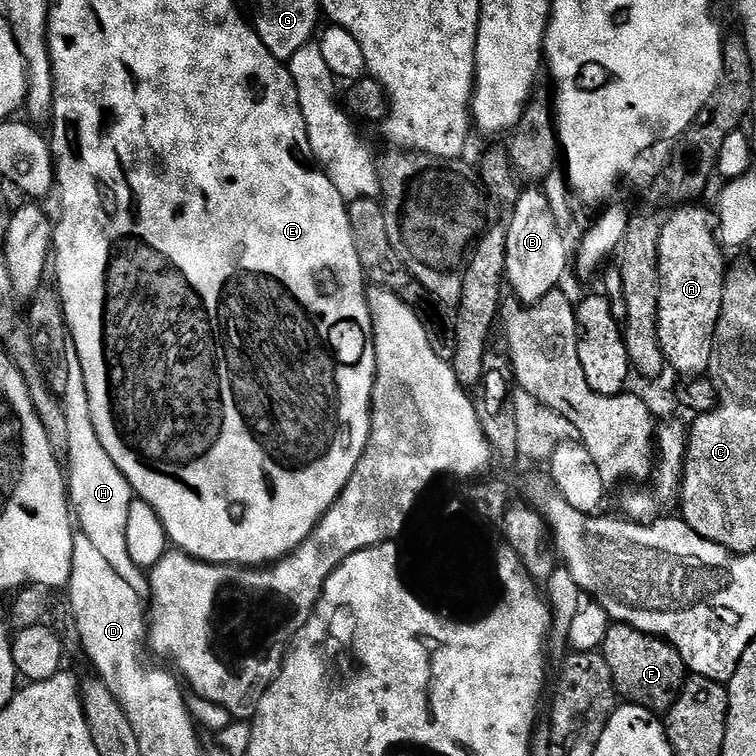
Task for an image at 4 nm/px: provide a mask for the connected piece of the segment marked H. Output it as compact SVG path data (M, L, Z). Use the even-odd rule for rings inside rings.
M69 346L66 350L69 382L62 396L64 413L66 414L66 438L68 447L68 464L66 460L66 483L71 511L79 531L90 538L90 543L102 554L102 558L117 572L138 598L147 601L152 594L152 583L145 569L130 558L130 550L126 547L126 518L130 514L130 506L134 493L130 482L114 466L114 458L102 450L102 442L98 442L98 430L94 430L94 422L90 418L90 398L86 394L86 382L82 378L82 362L78 362L78 350Z

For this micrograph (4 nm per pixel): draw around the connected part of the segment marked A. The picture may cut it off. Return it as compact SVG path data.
M680 206L668 216L668 221L660 224L658 238L658 278L660 297L658 298L658 338L664 355L665 365L672 368L680 378L700 378L710 366L712 335L722 310L722 290L724 289L725 253L716 243L713 221L700 206Z

